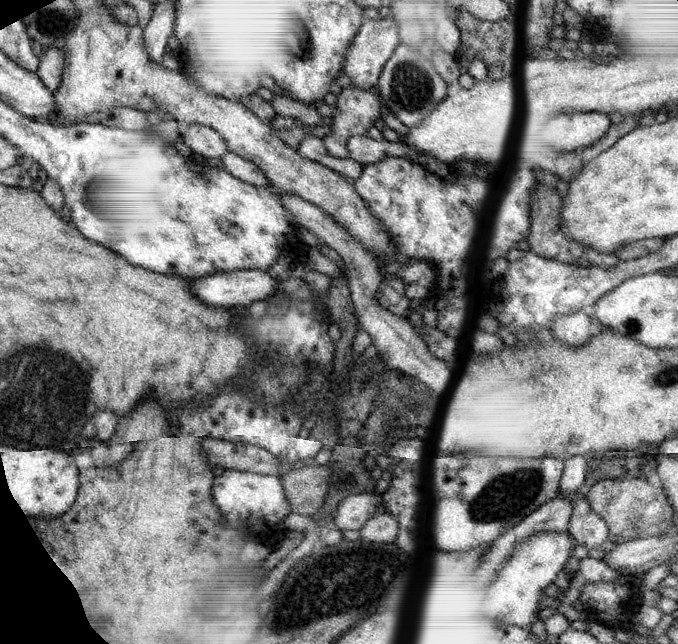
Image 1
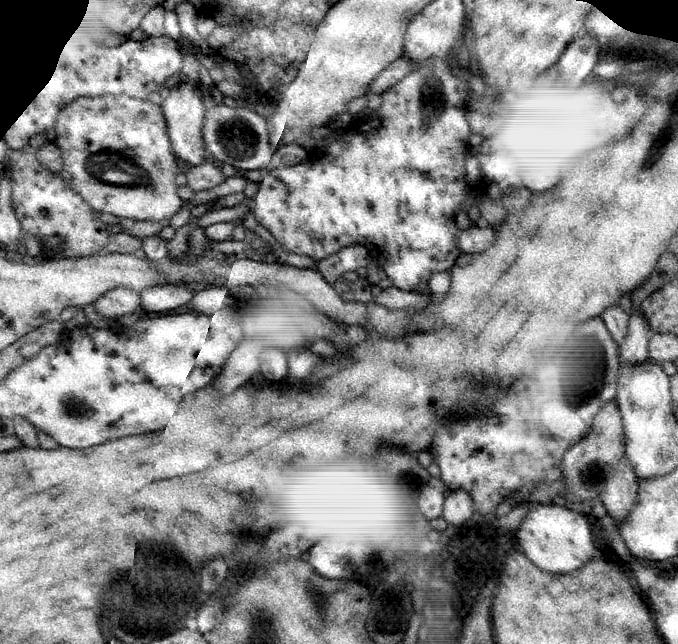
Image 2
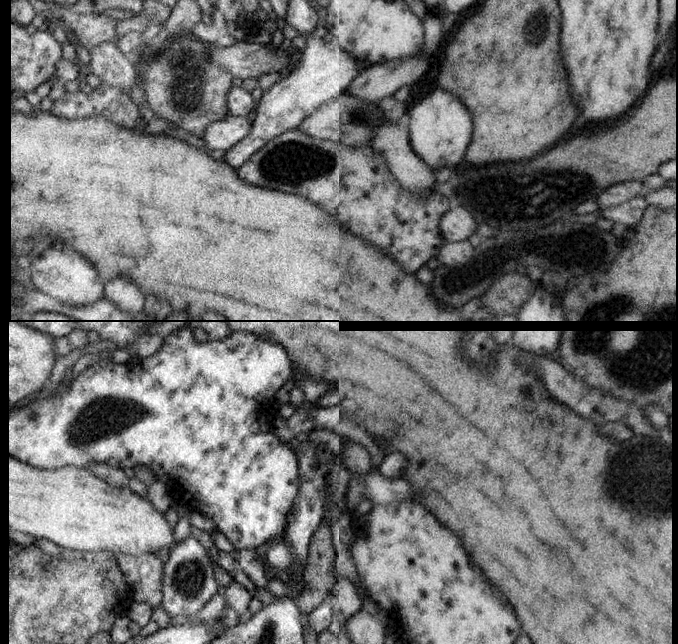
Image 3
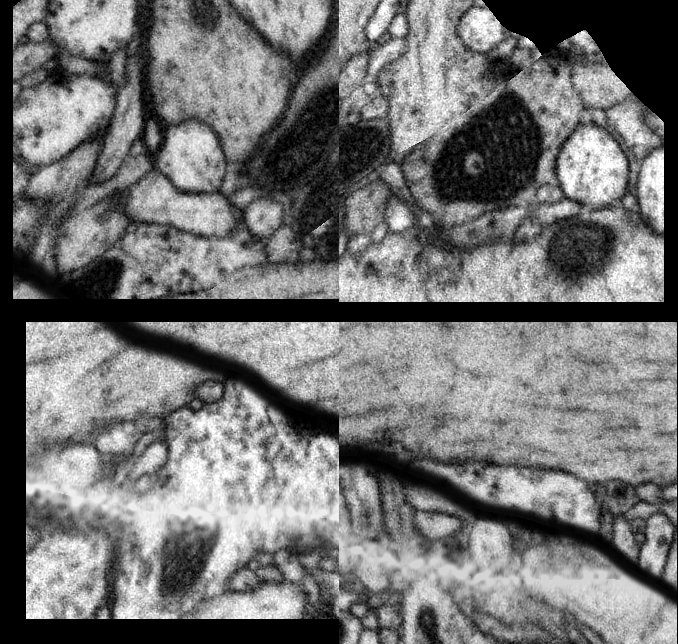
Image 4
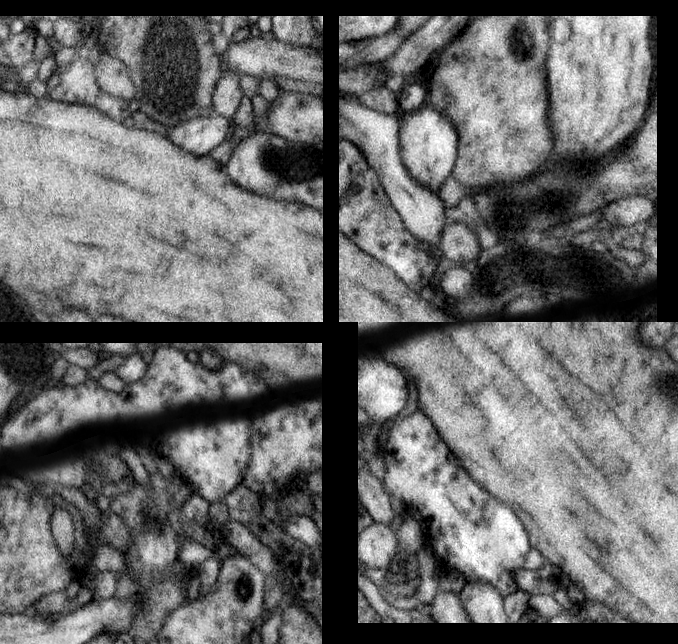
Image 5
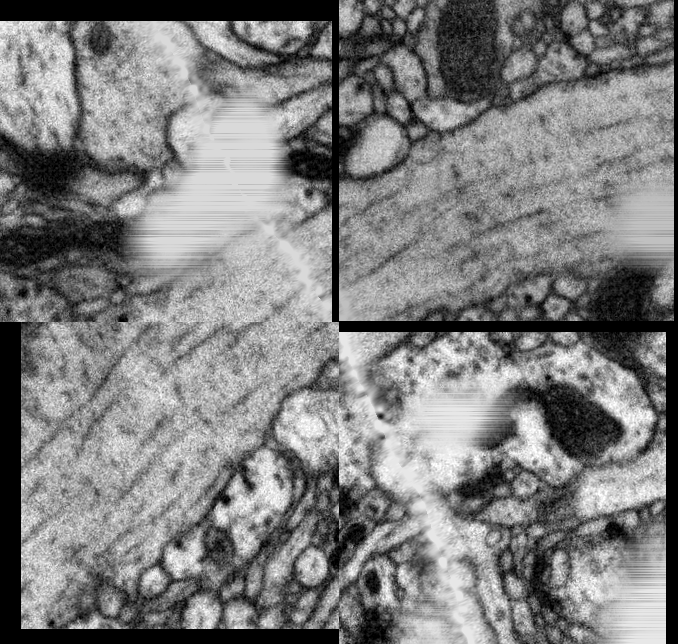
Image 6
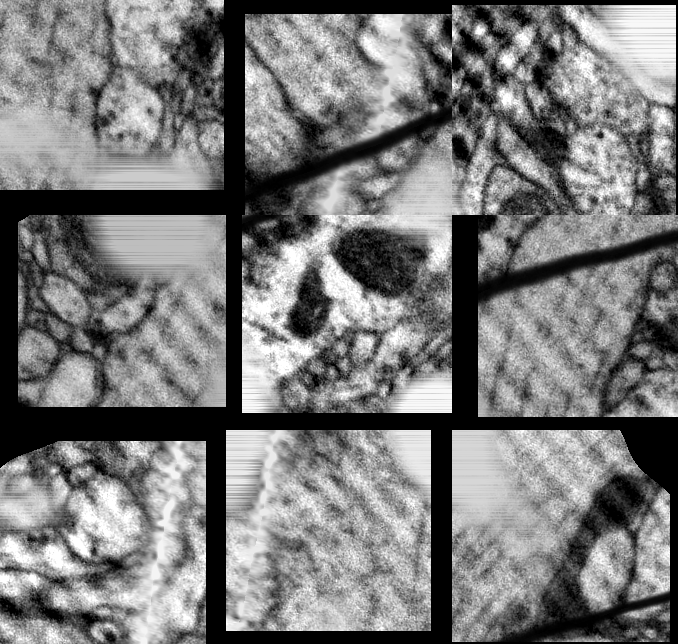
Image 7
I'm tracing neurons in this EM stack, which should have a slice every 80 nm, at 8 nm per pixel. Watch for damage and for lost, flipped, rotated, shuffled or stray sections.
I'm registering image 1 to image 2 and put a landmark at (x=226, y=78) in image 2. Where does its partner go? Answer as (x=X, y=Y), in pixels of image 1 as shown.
(x=441, y=36)

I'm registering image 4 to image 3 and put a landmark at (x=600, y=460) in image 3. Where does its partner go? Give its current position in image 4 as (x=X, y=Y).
(x=533, y=273)

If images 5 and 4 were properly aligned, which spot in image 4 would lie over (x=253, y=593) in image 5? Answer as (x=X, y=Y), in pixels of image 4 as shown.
(x=435, y=606)

